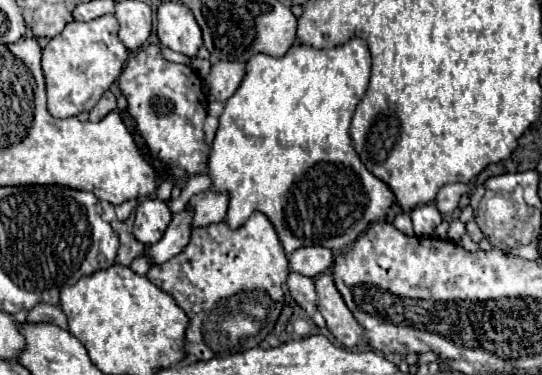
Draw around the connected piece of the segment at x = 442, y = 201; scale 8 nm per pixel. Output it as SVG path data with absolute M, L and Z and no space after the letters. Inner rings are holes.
M456 182L456 184L446 184L444 188L440 188L438 196L436 196L436 208L444 214L450 214L458 208L458 200L462 194L468 194L472 190L474 182L468 182L468 184L462 184L462 182Z

